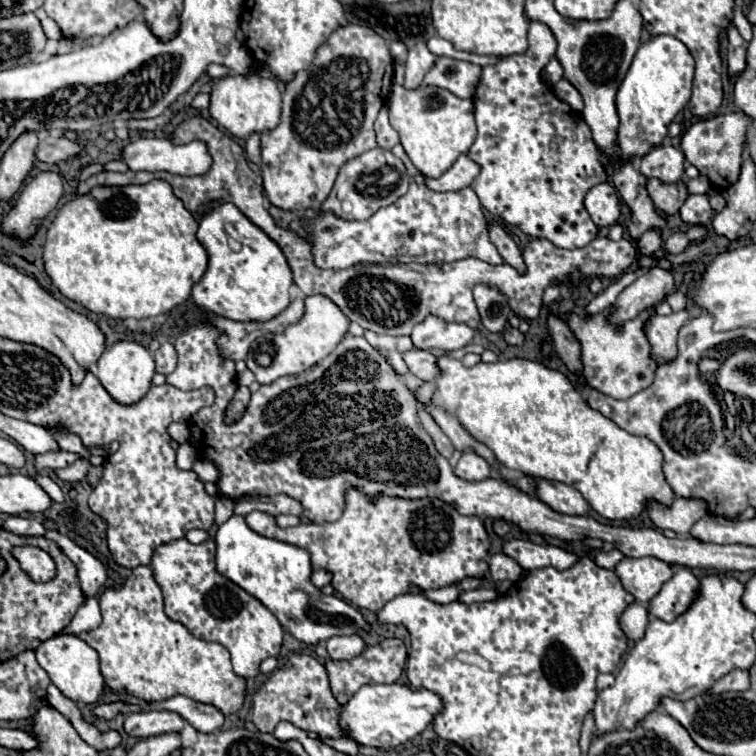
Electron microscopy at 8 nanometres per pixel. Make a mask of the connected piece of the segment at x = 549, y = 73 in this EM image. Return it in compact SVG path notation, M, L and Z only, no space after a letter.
M553 57L553 59L549 61L549 65L543 69L543 81L545 81L547 85L555 85L561 77L563 77L563 67L561 67L561 63Z

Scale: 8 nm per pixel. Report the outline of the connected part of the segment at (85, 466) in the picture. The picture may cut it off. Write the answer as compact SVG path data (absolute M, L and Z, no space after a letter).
M81 457L81 459L77 459L73 465L69 465L65 469L55 469L55 475L63 483L79 483L79 481L83 481L87 477L89 469L91 469L91 463Z

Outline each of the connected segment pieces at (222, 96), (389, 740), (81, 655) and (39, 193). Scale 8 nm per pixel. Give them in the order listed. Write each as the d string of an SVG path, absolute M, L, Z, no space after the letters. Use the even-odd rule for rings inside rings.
M229 75L211 87L209 115L233 137L247 139L251 133L273 129L281 115L281 91L273 79L259 75Z
M391 683L391 685L365 685L361 687L351 699L349 703L345 703L339 711L339 727L343 727L343 733L349 735L349 739L353 739L359 745L367 745L367 747L377 747L377 749L393 749L401 743L405 743L407 739L413 739L415 735L419 735L427 725L431 725L435 713L441 709L441 699L439 695L419 689L413 691L411 687L399 685L399 683Z
M55 635L47 641L43 641L37 649L37 663L47 671L49 679L59 687L59 691L73 699L73 701L81 701L81 703L95 703L103 691L103 677L99 673L99 655L95 649L91 649L83 639L75 637L75 635ZM49 653L61 653L59 661L49 661Z
M37 173L31 183L27 183L19 195L17 205L3 219L3 231L29 239L35 235L33 219L43 219L49 215L63 195L63 181L57 173Z

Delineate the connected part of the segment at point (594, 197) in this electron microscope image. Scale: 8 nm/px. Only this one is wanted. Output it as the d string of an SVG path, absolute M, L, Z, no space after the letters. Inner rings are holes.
M599 183L585 195L585 209L589 211L593 223L603 229L617 223L619 211L619 197L611 183Z

